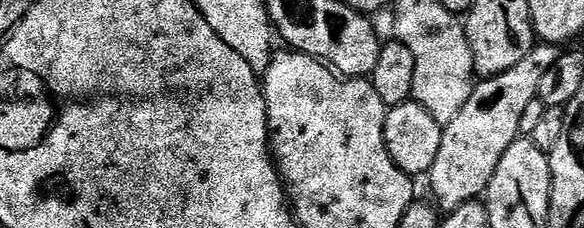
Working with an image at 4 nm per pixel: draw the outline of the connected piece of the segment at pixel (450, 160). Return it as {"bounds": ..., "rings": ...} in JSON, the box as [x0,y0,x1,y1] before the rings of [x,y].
{"bounds":[430,44,561,211],"rings":[[[536,44],[533,50],[529,49],[525,53],[522,60],[518,60],[518,64],[514,64],[514,68],[493,78],[477,81],[473,85],[470,100],[462,104],[462,112],[458,112],[458,116],[454,116],[454,120],[450,120],[443,127],[438,144],[438,154],[434,156],[434,164],[430,171],[432,194],[437,202],[435,205],[441,211],[457,210],[463,202],[479,199],[487,191],[490,180],[498,168],[498,160],[502,160],[506,148],[510,148],[510,144],[521,137],[520,121],[522,114],[526,112],[526,104],[537,101],[538,84],[548,69],[560,59],[561,53],[559,45]]]}

